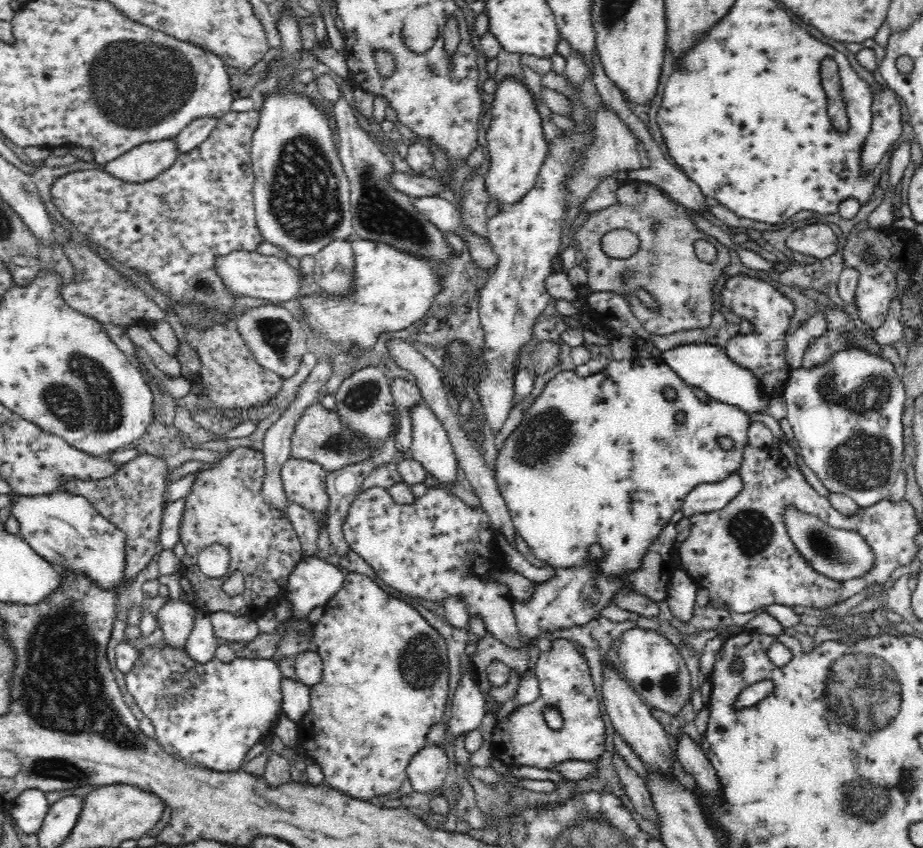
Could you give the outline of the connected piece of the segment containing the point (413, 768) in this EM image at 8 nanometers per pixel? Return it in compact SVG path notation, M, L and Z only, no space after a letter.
M427 743L414 754L407 766L411 787L420 793L430 793L441 787L449 772L449 764L444 746Z

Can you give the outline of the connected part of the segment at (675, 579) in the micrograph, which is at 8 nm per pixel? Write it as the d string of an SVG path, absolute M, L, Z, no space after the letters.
M685 569L676 570L669 581L667 596L669 610L675 618L686 622L692 616L698 584Z

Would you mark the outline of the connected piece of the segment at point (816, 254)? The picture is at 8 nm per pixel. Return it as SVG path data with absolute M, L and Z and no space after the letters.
M825 224L798 227L788 236L786 247L816 259L828 258L838 248L838 236Z

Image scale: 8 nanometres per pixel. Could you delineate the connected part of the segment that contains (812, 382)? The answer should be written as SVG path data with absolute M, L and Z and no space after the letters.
M851 344L836 350L820 366L791 369L784 387L782 398L787 406L786 420L791 424L805 464L830 492L848 495L860 507L872 506L886 498L903 468L902 417L907 391L900 372L886 358Z

